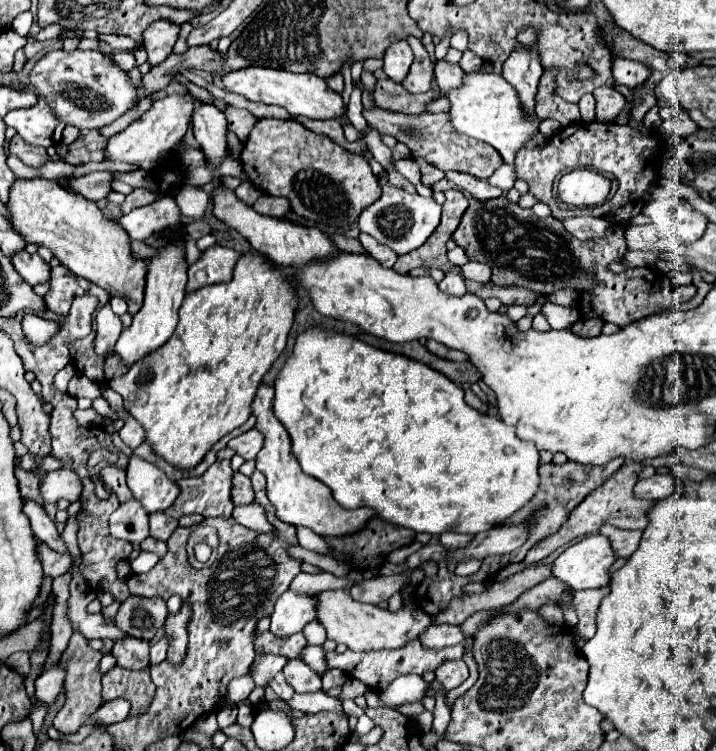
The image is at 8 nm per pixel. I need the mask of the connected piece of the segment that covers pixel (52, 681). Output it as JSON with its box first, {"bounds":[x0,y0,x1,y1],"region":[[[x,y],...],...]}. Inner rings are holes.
{"bounds":[36,666,64,704],"region":[[[52,666],[44,674],[40,674],[36,680],[36,698],[40,702],[52,704],[62,690],[62,680],[64,680],[64,670],[60,666]]]}

